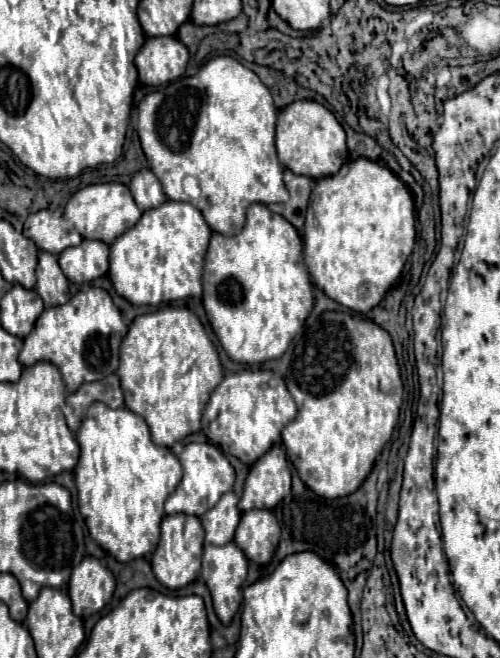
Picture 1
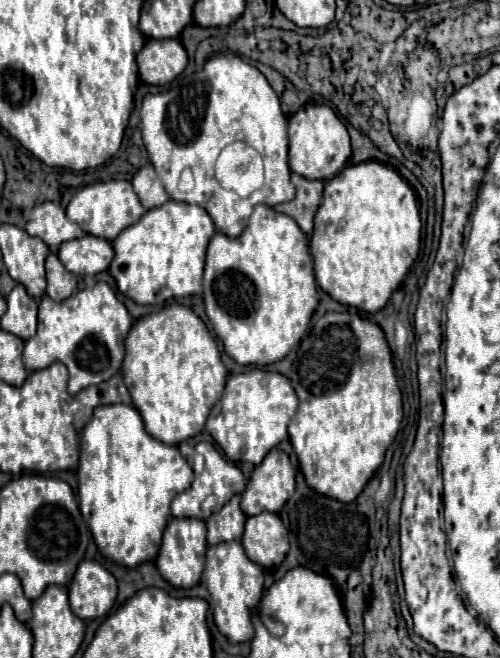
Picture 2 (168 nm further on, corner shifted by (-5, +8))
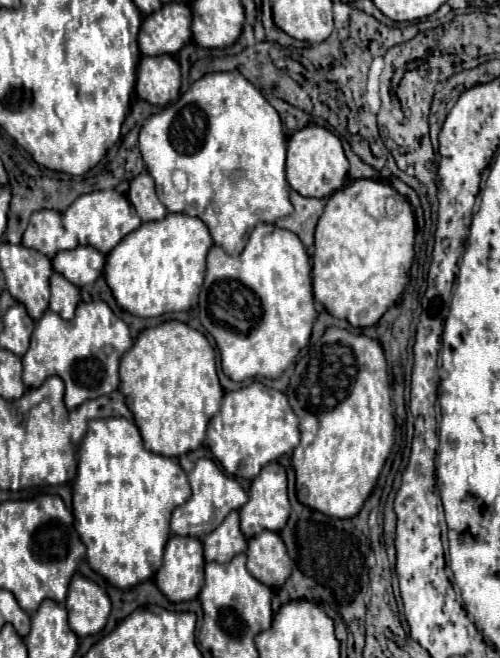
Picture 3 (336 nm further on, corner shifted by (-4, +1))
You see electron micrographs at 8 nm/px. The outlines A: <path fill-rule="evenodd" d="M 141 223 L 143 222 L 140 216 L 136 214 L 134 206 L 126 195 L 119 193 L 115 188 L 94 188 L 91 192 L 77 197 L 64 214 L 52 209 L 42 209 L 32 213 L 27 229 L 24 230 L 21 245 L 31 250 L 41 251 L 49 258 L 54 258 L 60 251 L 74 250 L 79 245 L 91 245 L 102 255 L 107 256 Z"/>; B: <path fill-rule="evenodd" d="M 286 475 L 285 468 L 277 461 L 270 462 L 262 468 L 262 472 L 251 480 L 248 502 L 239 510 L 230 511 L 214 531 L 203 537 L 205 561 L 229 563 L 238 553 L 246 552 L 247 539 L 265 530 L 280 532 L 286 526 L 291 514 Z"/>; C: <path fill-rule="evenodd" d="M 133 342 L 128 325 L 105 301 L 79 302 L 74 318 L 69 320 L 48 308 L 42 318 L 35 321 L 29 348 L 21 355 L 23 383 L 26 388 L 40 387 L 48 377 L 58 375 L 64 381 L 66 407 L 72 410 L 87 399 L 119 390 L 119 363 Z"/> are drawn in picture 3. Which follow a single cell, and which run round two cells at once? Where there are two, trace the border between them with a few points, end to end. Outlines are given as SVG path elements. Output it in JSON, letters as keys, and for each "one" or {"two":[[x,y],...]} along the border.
{"A":{"two":[[62,214],[62,224],[77,238],[79,244]]},"B":{"two":[[239,510],[239,529],[246,539]]},"C":"one"}

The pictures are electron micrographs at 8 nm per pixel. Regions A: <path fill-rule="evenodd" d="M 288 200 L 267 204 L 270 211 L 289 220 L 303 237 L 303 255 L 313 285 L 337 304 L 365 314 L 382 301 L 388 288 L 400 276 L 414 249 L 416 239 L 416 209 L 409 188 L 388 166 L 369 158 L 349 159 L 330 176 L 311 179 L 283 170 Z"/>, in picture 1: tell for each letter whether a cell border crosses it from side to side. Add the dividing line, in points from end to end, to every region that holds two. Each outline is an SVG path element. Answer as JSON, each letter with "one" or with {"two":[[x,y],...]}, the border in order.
{"A":{"two":[[314,180],[308,196],[301,233]]}}

